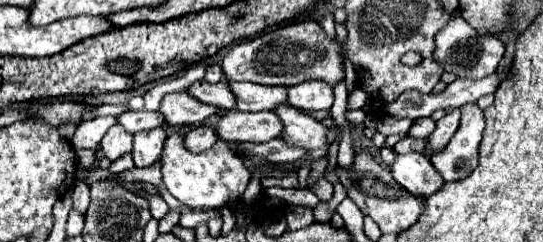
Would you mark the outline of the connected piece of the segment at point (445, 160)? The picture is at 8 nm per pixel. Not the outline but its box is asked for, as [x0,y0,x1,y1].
[431,103,485,181]

